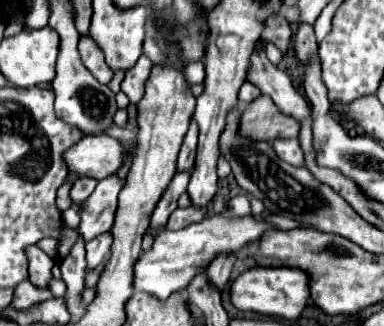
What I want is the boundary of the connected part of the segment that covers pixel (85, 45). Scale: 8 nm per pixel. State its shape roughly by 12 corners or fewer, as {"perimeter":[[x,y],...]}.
{"perimeter":[[80,37],[78,51],[84,67],[100,81],[110,83],[114,71],[92,37]]}

